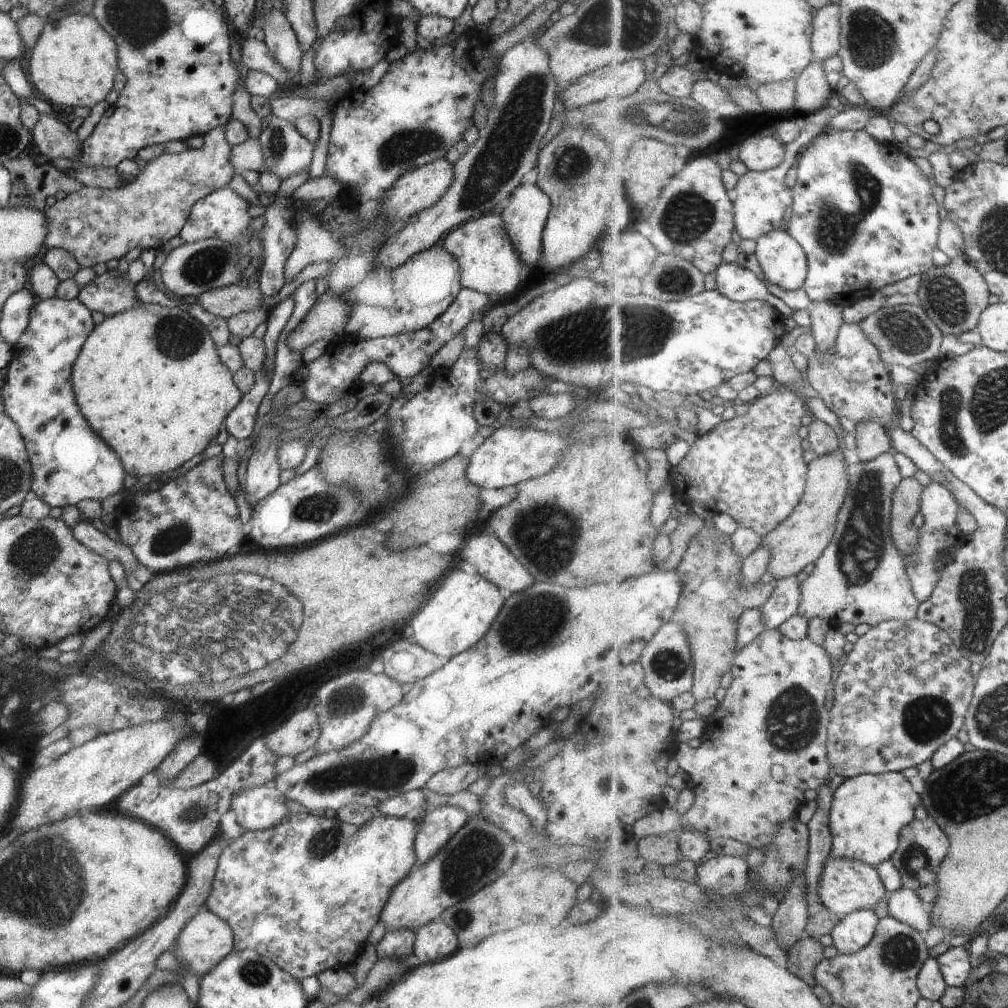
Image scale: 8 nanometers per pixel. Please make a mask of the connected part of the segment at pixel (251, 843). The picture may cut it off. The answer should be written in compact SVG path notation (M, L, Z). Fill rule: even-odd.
M292 813L275 822L273 826L267 829L244 831L238 838L235 838L221 848L221 854L217 858L217 865L213 879L211 880L211 889L209 896L203 902L203 910L211 912L220 920L223 920L231 930L233 948L236 951L250 949L251 951L269 958L278 968L291 974L298 981L311 976L316 977L323 970L339 970L351 966L367 940L375 924L378 923L379 914L385 906L393 888L409 873L411 866L415 864L413 840L415 839L415 823L407 818L391 818L389 816L371 817L361 826L349 826L333 818L320 818L306 813Z

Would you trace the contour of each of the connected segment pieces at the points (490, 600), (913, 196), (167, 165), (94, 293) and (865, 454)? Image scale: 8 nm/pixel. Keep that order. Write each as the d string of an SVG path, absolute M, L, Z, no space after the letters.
M454 567L439 578L431 592L435 594L417 614L413 614L409 626L413 631L415 644L446 660L478 642L491 626L493 618L497 616L504 602L495 584L483 580L477 574L473 576L472 573L460 572Z
M829 128L829 130L822 130L806 149L802 149L796 166L798 168L798 182L793 188L793 204L787 232L801 244L808 257L809 276L804 290L811 303L831 302L847 307L857 304L857 300L865 300L867 296L877 296L877 292L883 292L885 288L889 288L889 284L897 284L897 282L913 275L922 276L932 270L934 267L933 250L940 247L938 240L940 239L939 230L941 230L942 221L941 216L939 216L939 204L933 198L931 182L925 178L912 158L901 152L899 144L886 145L881 143L875 140L865 129L835 130L835 128Z
M223 124L215 126L205 137L200 149L188 149L180 153L161 154L157 158L145 161L139 173L130 182L118 190L80 186L76 192L66 194L64 198L55 200L51 206L44 206L43 218L47 224L47 234L43 238L44 250L61 248L69 252L79 267L93 267L98 263L106 263L111 259L119 259L129 250L137 247L141 250L159 249L161 242L169 242L179 234L185 220L189 218L191 206L209 195L213 190L227 187L235 168L229 162L231 146L223 138Z
M116 268L106 270L99 276L93 276L85 288L81 288L76 300L89 311L96 311L105 316L122 312L138 304L135 300L134 286L126 276L119 276Z
M867 420L867 422L857 423L854 435L857 445L856 454L863 462L871 462L881 454L895 451L889 430L883 428L879 422Z

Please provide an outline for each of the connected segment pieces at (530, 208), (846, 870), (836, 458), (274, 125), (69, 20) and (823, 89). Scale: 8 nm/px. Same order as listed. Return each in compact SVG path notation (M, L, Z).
M528 183L518 185L509 194L509 202L507 202L507 206L500 213L505 233L509 236L514 252L518 255L520 262L530 267L531 273L535 272L531 268L535 264L539 264L542 231L549 208L550 201L547 198L547 194L541 192L541 188L536 183Z
M830 858L823 864L823 870L819 874L821 878L817 880L818 901L825 904L829 910L833 910L840 917L846 917L863 908L873 908L885 896L885 884L881 881L881 876L877 868L861 862L846 858Z
M839 450L829 456L815 457L808 464L808 470L806 492L796 511L785 523L769 532L769 535L761 537L761 544L773 550L767 572L775 578L774 582L797 576L805 566L817 563L824 556L836 535L837 520L848 496L847 462Z
M272 116L258 138L263 156L263 170L272 173L279 181L301 170L309 170L315 144L306 140L291 122Z
M70 10L62 18L46 20L32 47L27 74L33 92L51 106L91 108L112 90L117 74L115 42L91 18Z
M813 62L805 68L805 72L796 79L797 82L797 108L799 118L815 114L829 107L827 102L835 92L827 80L824 64Z

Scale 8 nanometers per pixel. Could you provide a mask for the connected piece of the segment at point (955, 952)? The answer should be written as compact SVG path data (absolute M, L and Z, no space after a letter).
M952 947L938 956L941 973L948 987L964 988L967 986L969 974L972 974L969 952L965 947Z

